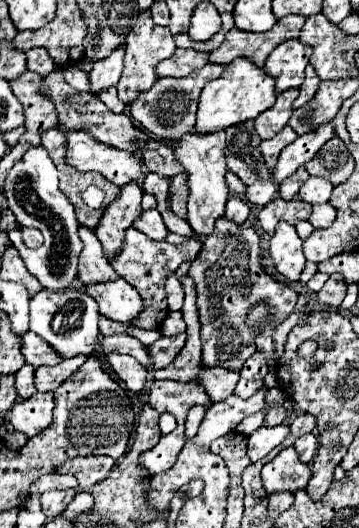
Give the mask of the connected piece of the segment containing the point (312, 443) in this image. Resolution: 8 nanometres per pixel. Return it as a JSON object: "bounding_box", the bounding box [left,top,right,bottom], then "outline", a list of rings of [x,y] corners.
{"bounding_box":[293,433,319,463],"outline":[[[305,433],[303,437],[299,437],[299,439],[295,441],[293,447],[295,447],[295,451],[299,453],[299,459],[301,459],[303,463],[311,463],[313,457],[315,457],[315,453],[317,453],[317,449],[319,449],[317,435],[315,435],[315,433]]]}

